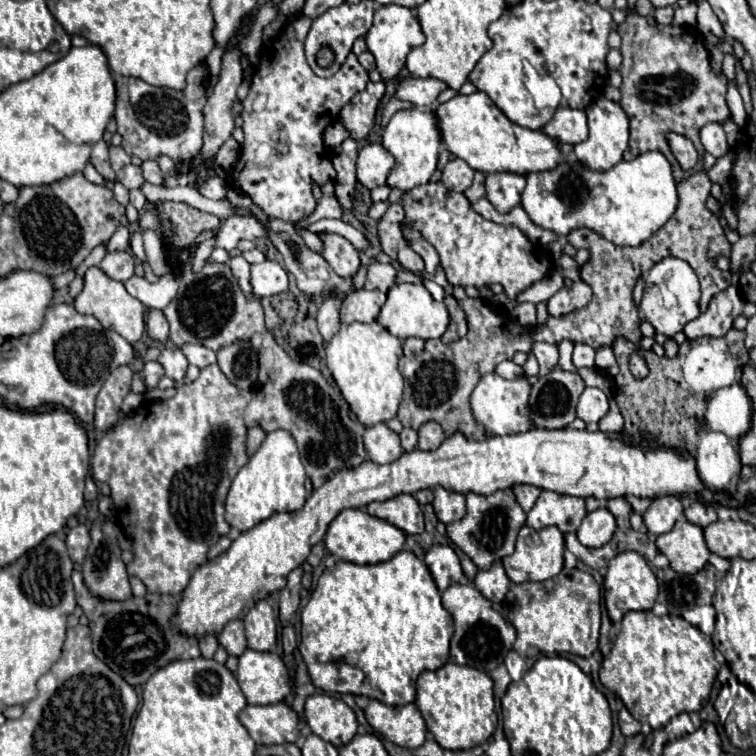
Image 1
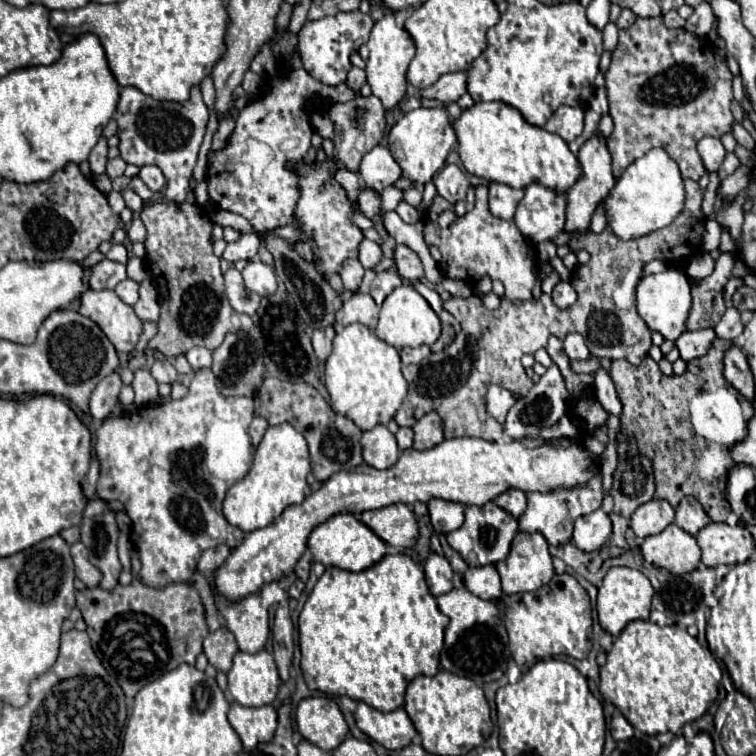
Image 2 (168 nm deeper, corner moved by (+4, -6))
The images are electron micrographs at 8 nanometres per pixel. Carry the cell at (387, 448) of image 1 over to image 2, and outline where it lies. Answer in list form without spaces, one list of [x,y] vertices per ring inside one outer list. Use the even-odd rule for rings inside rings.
[[[374,426],[372,430],[366,430],[362,434],[362,450],[364,450],[364,460],[366,464],[370,464],[372,468],[378,470],[386,470],[390,466],[396,464],[398,460],[398,444],[394,434],[386,428],[386,426]]]

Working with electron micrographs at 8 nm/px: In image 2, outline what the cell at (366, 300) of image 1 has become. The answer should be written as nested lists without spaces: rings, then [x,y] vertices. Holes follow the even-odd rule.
[[[360,292],[352,294],[352,298],[348,298],[344,302],[344,306],[336,312],[336,324],[338,326],[348,326],[354,322],[360,322],[372,330],[376,328],[378,306],[370,294],[360,294]]]

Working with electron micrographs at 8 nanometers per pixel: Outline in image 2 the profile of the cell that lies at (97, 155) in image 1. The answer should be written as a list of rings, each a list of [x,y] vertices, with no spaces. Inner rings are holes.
[[[102,136],[98,140],[98,144],[92,148],[90,156],[88,156],[88,162],[90,162],[90,168],[94,174],[104,174],[106,170],[106,162],[108,162],[108,144],[106,144],[106,138]]]

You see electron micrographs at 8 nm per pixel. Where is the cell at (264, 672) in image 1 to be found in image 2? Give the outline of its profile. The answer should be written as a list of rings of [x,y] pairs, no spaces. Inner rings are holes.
[[[266,650],[256,654],[236,652],[234,664],[228,670],[228,690],[242,706],[272,704],[280,688],[280,676],[274,656]]]

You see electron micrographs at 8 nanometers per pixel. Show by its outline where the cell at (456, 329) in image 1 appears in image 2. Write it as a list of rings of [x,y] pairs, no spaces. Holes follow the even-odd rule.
[[[446,310],[440,312],[440,322],[442,322],[442,334],[440,334],[440,338],[436,340],[432,352],[440,352],[440,350],[444,350],[444,348],[454,340],[456,330],[460,328],[460,324],[454,320],[454,316],[448,314]]]

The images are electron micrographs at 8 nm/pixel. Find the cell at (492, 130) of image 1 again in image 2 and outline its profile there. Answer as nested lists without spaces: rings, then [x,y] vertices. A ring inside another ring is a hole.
[[[480,102],[464,110],[454,122],[458,136],[458,154],[464,168],[484,180],[508,184],[512,188],[526,188],[532,182],[566,194],[582,176],[578,156],[570,152],[568,144],[544,128],[528,124],[522,114],[504,102]]]

